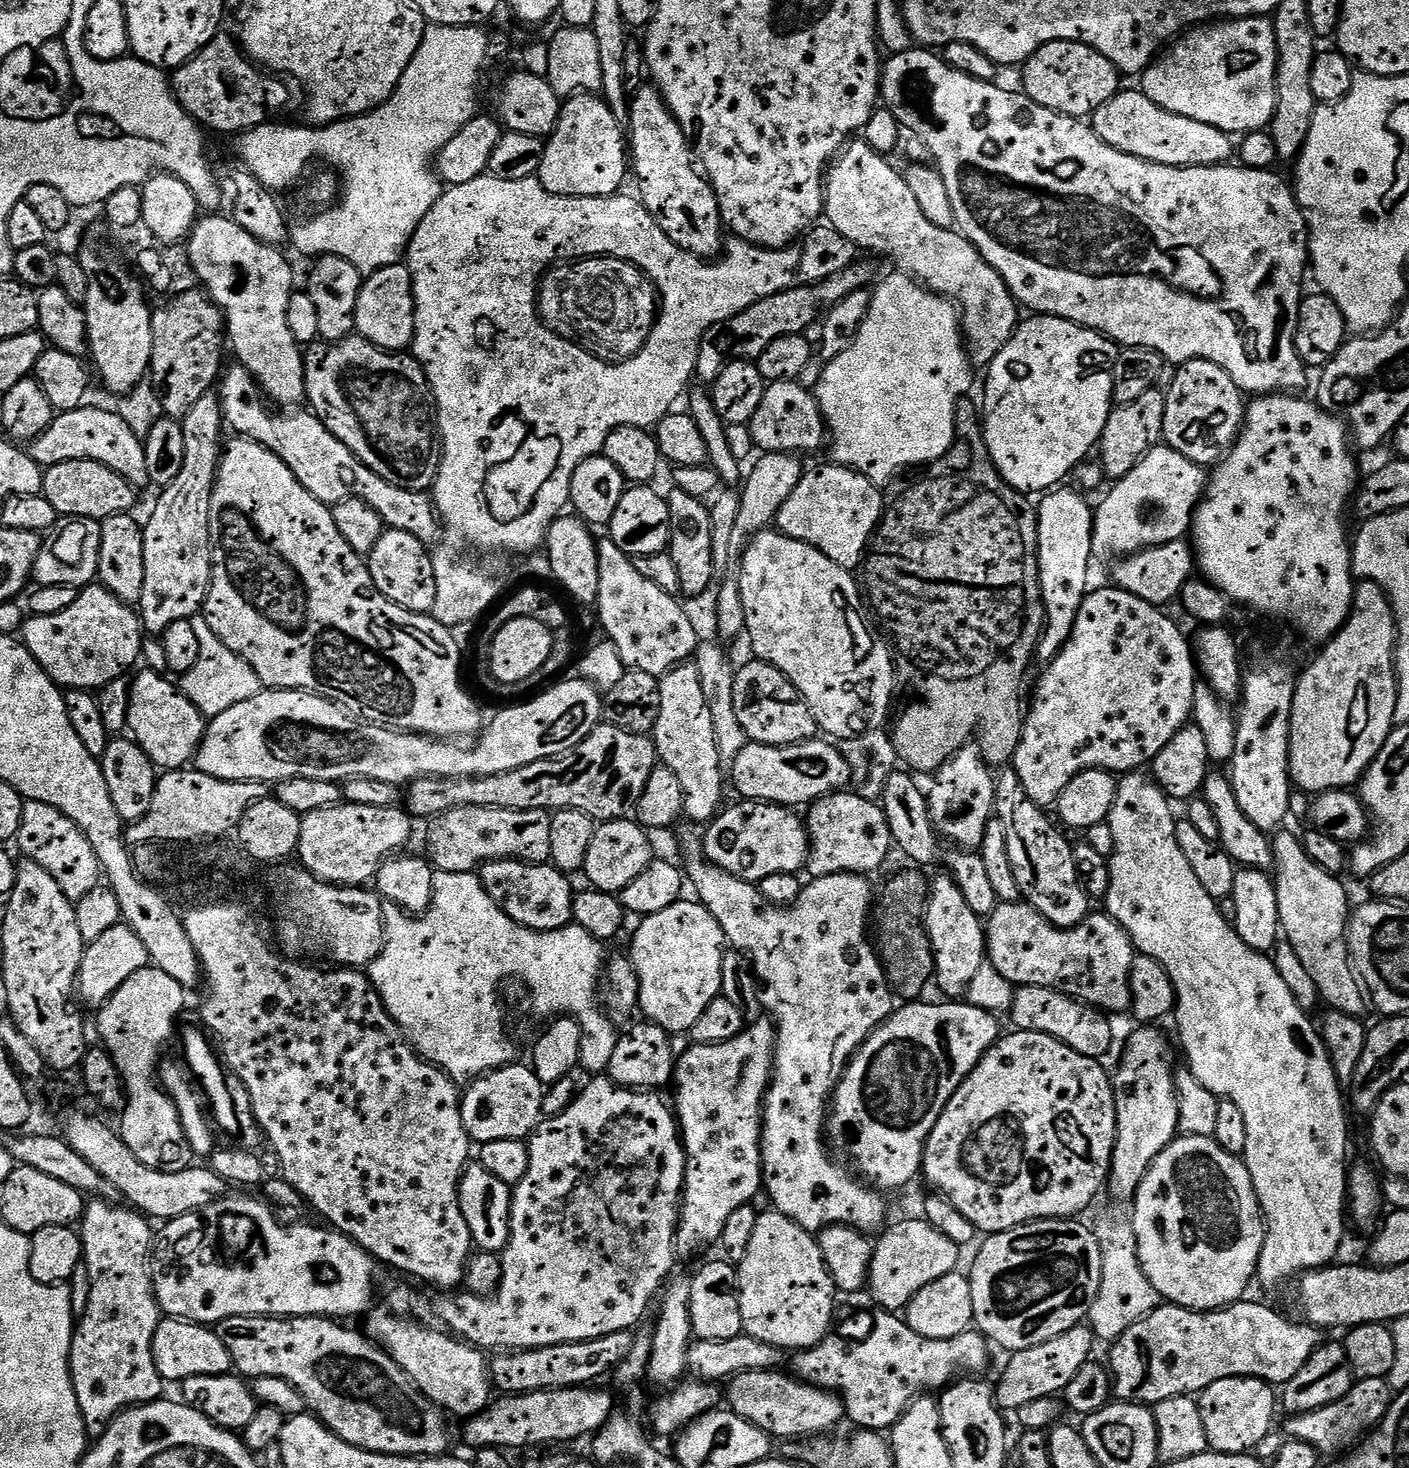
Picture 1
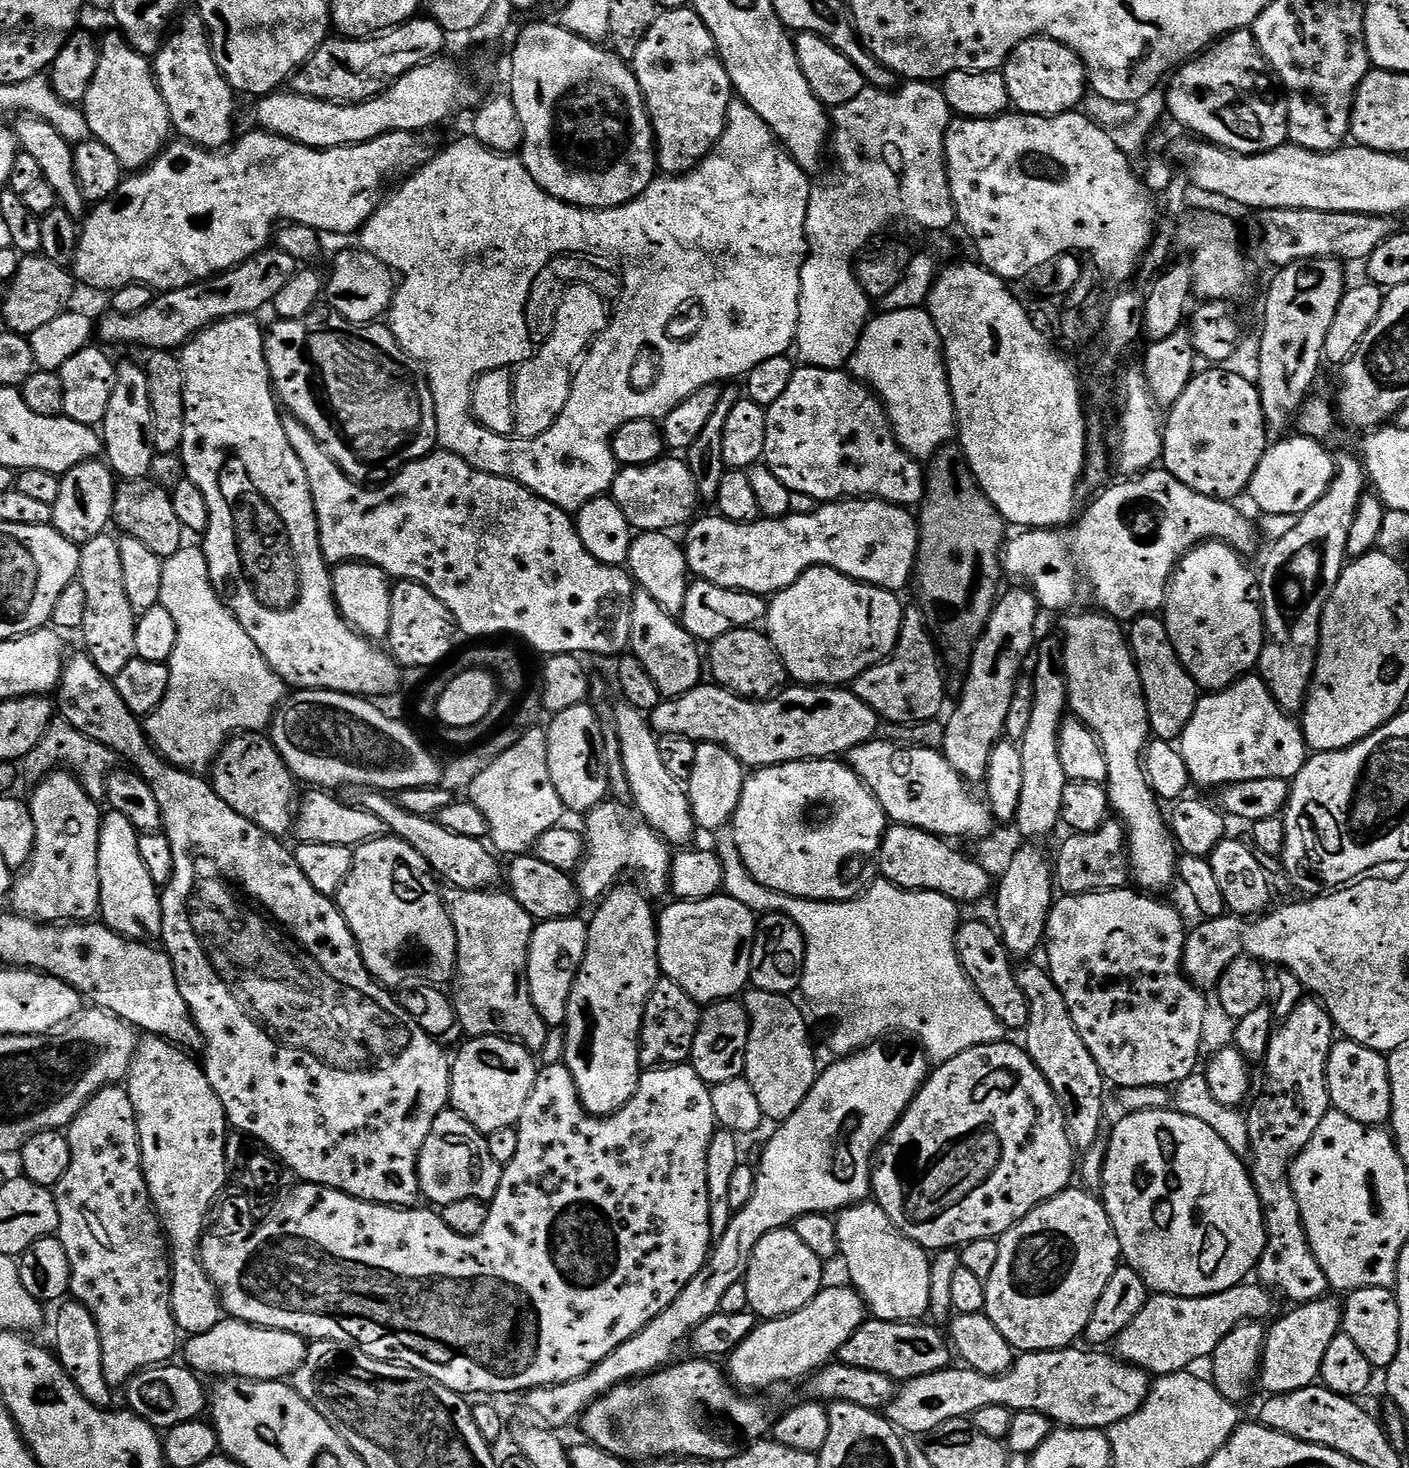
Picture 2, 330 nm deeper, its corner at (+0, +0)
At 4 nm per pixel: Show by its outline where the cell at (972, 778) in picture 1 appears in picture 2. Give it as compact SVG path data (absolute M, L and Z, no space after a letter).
M1012 586L1009 592L1007 589L997 600L984 633L972 649L972 659L966 668L968 681L964 684L964 693L952 717L947 717L944 725L946 738L942 749L950 766L954 766L954 770L958 770L960 777L966 781L983 781L988 772L990 754L1005 735L1004 723L1010 711L1011 700L1015 698L1017 681L1022 676L1020 667L1024 664L1024 656L1033 655L1038 640L1036 619L1039 616L1042 616L1042 609L1032 591L1024 586Z

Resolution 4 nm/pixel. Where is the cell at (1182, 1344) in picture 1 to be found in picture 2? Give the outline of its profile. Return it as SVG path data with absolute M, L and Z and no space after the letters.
M1080 1346L1058 1348L1054 1352L1025 1352L1015 1357L1014 1363L1007 1372L1000 1376L987 1376L975 1372L967 1366L949 1366L940 1372L926 1374L922 1378L907 1381L897 1391L893 1400L888 1403L886 1418L892 1427L901 1433L920 1432L927 1434L933 1432L942 1422L963 1420L970 1418L982 1406L1006 1406L1012 1413L1022 1410L1038 1410L1046 1414L1057 1425L1065 1428L1099 1428L1107 1430L1119 1420L1130 1418L1144 1405L1150 1387L1149 1373L1135 1368L1125 1360L1117 1358L1104 1350L1088 1350L1083 1352Z

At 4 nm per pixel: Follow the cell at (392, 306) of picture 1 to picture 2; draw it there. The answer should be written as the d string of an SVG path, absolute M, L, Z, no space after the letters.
M363 247L348 248L340 252L332 260L332 273L326 276L326 300L329 300L331 311L337 312L342 318L346 318L352 324L375 324L381 318L387 317L392 300L396 296L398 287L397 277L392 269L387 268L374 254L364 251Z

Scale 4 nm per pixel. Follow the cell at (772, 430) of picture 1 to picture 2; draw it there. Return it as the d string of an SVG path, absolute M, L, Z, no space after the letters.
M797 367L782 398L766 410L766 450L763 463L797 497L809 496L815 502L849 498L884 500L902 508L915 509L924 499L926 468L905 452L892 433L892 423L879 396L855 376L835 368Z

